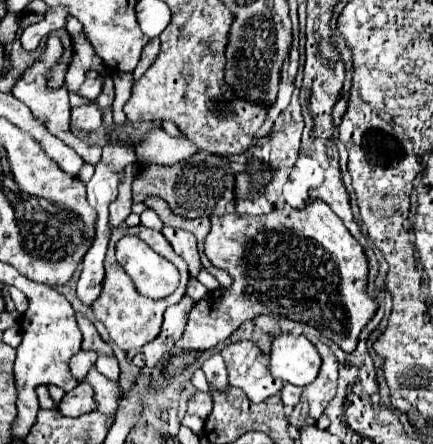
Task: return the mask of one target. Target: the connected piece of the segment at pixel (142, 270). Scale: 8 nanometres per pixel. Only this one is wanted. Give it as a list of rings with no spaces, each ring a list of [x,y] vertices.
[[[138,236],[120,238],[116,244],[116,258],[144,296],[158,300],[178,288],[178,268],[158,252],[150,250]]]

